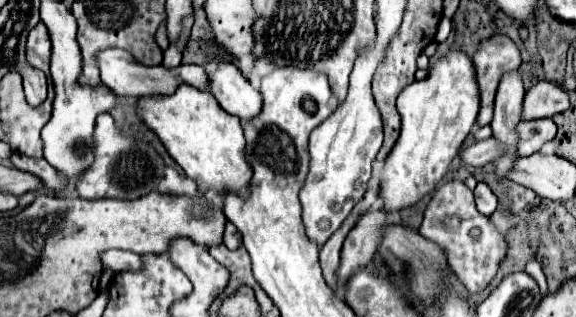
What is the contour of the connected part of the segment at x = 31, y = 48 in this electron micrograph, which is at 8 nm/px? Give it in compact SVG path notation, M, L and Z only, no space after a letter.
M38 23L30 31L26 45L26 59L32 67L44 71L46 77L50 77L50 37L44 23Z

